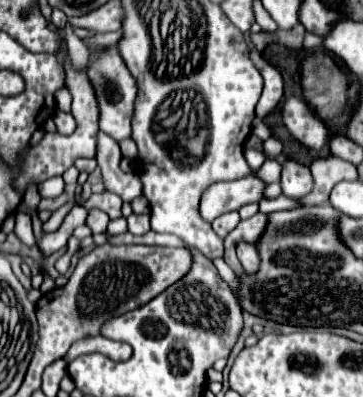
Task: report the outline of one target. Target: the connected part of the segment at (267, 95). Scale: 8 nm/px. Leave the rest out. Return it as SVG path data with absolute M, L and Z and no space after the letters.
M253 57L253 63L265 79L265 87L263 87L261 99L257 103L257 117L267 117L283 97L283 77L263 57Z

